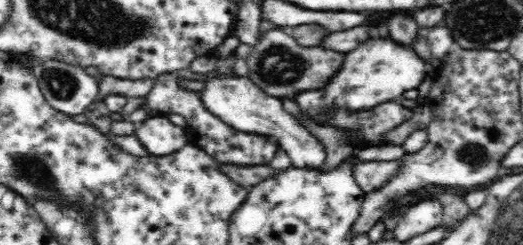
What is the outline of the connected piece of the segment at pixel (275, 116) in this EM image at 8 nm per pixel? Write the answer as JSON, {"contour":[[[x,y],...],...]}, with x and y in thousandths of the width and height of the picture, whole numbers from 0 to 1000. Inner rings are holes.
{"contour":[[[411,310],[394,318],[388,339],[392,351],[382,371],[386,429],[434,510],[463,539],[526,551],[526,580],[537,584],[564,682],[610,690],[621,665],[621,600],[545,453],[537,400],[514,388],[474,310]]]}

